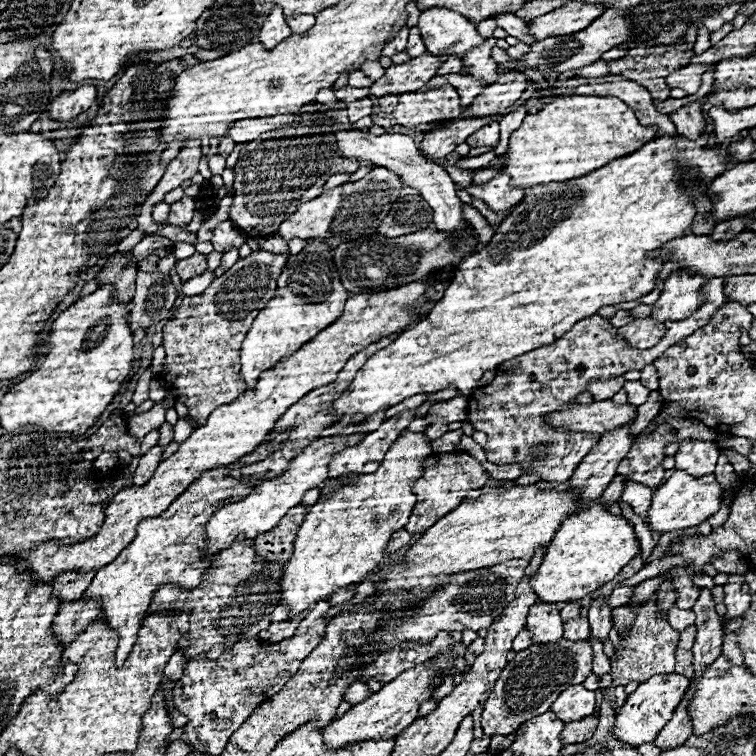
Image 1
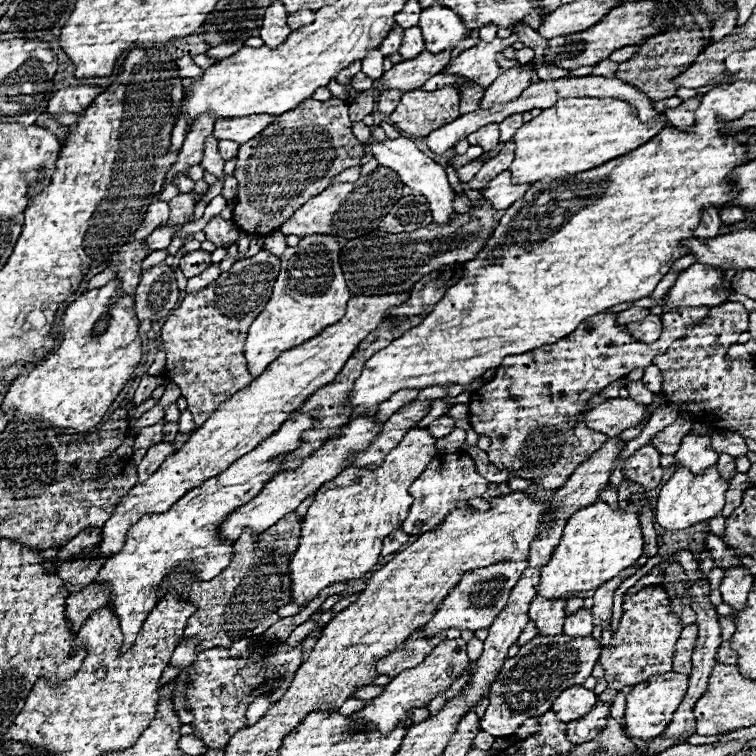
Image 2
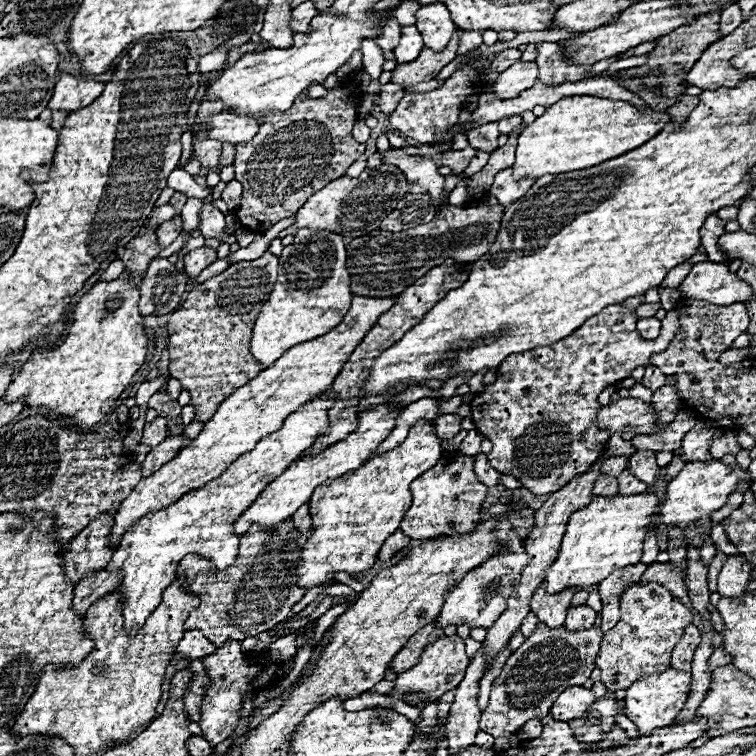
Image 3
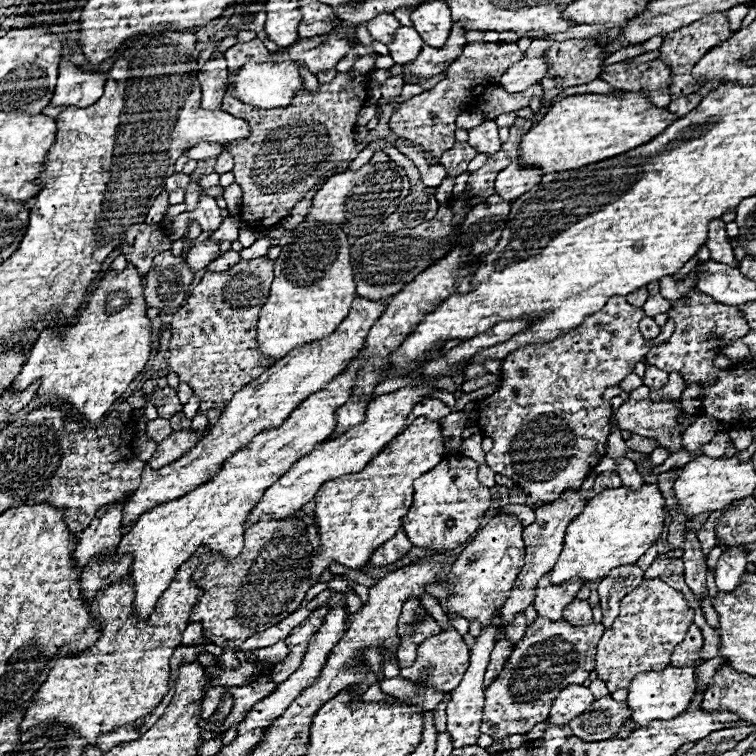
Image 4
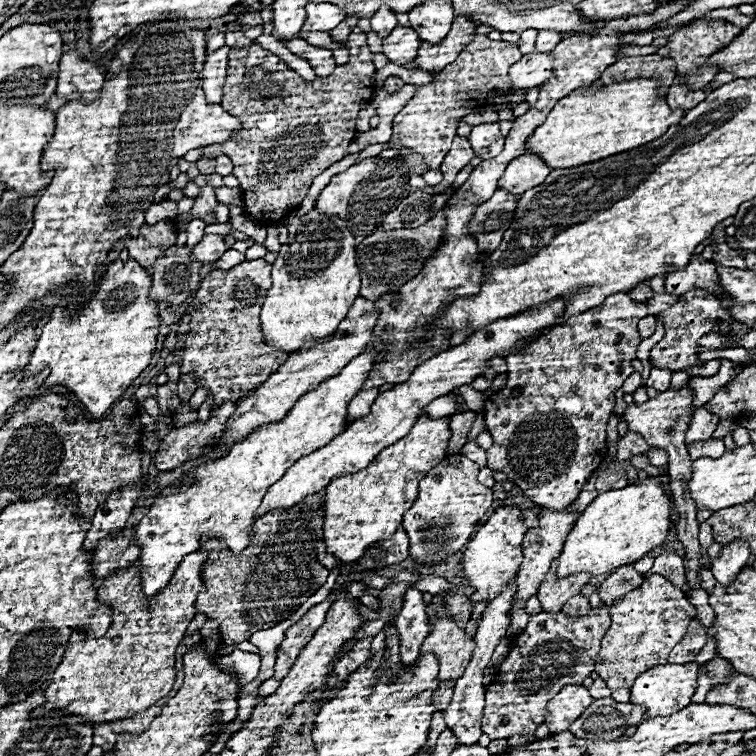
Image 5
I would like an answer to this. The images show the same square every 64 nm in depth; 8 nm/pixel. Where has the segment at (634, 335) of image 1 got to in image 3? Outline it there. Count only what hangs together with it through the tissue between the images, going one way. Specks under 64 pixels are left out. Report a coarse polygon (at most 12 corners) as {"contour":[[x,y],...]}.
{"contour":[[638,320],[636,330],[644,340],[654,340],[660,332],[660,320]]}

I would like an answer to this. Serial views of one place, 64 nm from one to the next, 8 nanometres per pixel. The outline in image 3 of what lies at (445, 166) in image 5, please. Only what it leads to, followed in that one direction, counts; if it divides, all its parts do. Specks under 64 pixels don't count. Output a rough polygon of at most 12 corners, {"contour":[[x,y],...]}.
{"contour":[[476,148],[446,150],[440,164],[462,174],[476,156]]}

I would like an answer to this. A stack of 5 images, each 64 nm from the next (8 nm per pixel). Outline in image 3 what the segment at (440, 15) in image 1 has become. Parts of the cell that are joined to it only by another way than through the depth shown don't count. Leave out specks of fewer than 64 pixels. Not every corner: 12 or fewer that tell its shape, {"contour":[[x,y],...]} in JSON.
{"contour":[[440,2],[416,10],[416,28],[432,50],[446,48],[458,26]]}

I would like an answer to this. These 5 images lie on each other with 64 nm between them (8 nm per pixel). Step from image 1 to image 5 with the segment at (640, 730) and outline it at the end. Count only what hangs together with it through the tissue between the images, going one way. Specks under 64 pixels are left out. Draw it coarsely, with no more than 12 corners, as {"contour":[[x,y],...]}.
{"contour":[[696,662],[654,666],[634,680],[630,702],[646,718],[686,708]]}

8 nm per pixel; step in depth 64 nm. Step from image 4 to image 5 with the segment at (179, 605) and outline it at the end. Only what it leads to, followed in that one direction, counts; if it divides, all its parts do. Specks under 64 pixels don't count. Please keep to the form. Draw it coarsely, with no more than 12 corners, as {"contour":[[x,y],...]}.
{"contour":[[208,552],[142,596],[140,562],[100,580],[100,638],[70,636],[48,710],[100,726],[176,680]]}

